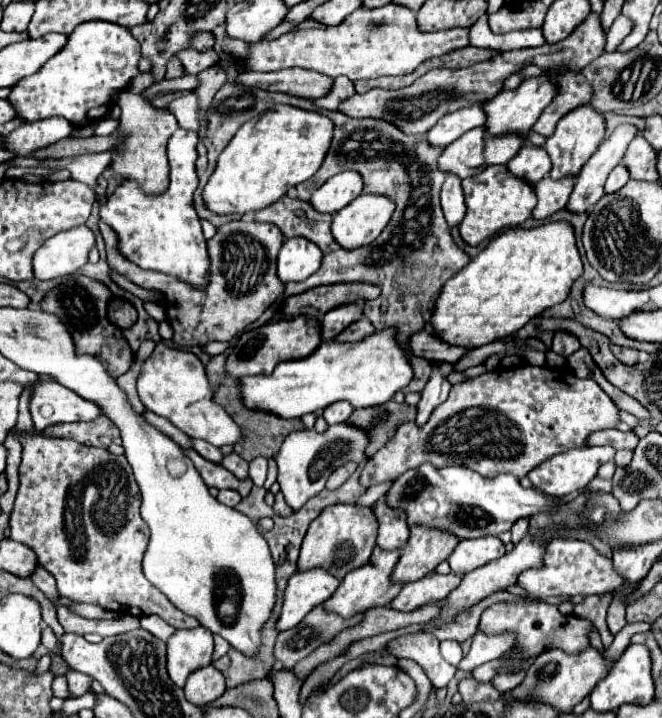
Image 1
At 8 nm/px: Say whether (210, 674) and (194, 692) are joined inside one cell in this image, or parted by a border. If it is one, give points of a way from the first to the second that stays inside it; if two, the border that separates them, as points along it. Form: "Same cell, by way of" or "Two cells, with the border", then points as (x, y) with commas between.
Same cell, by way of (199, 679)

